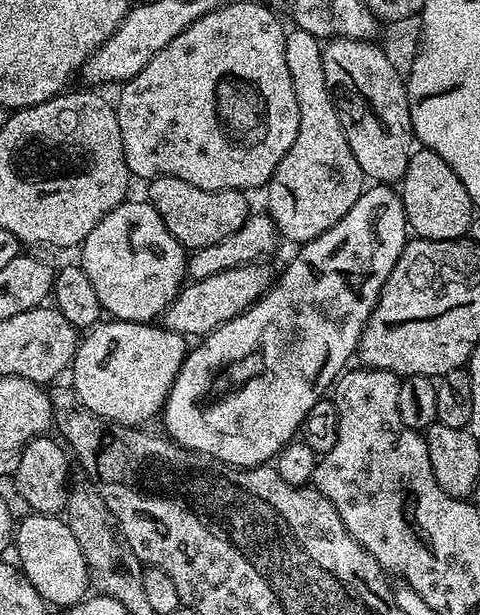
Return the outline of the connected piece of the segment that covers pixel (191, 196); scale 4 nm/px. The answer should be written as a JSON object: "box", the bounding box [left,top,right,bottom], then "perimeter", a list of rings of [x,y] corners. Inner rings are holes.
{"box":[148,176,251,250],"perimeter":[[[156,176],[148,181],[148,204],[163,218],[163,226],[171,230],[182,248],[196,250],[211,246],[231,234],[235,234],[251,215],[246,193],[241,190],[203,190],[183,182],[174,176]]]}

